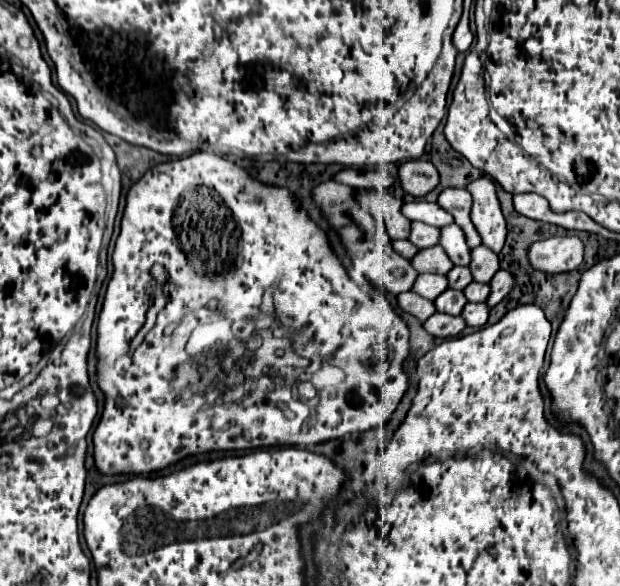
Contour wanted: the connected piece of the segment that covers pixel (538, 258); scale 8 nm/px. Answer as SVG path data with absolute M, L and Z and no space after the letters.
M578 235L550 237L528 249L532 267L548 273L564 273L576 269L584 261L584 241Z

